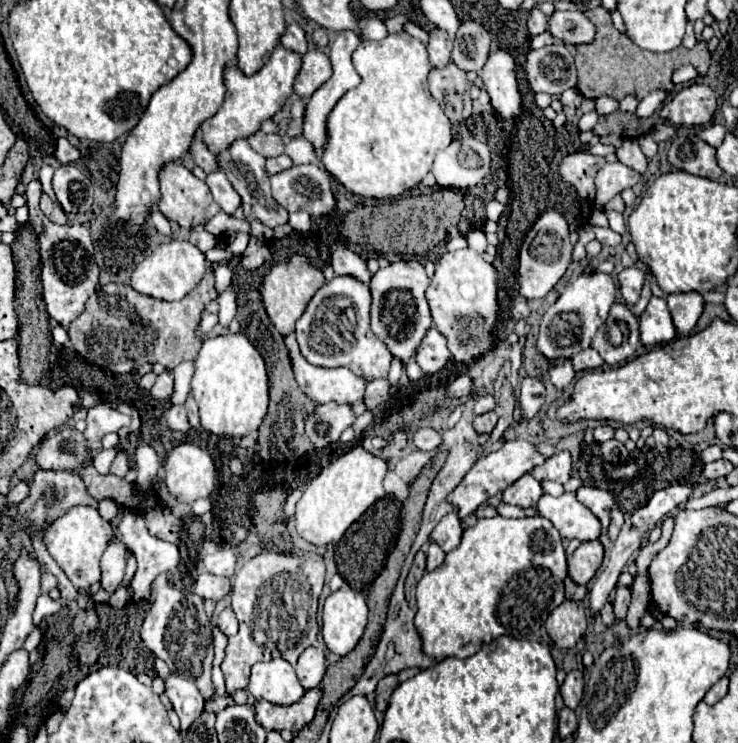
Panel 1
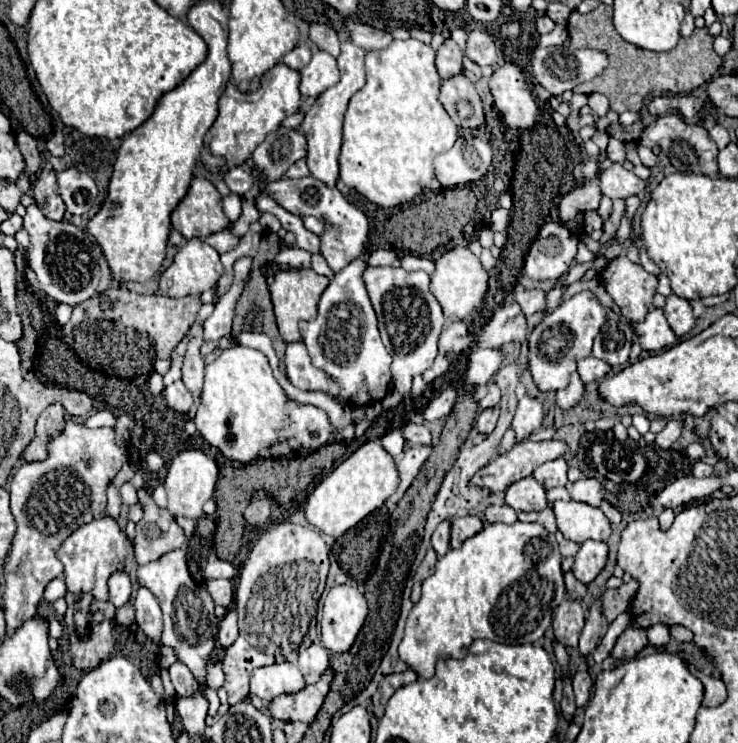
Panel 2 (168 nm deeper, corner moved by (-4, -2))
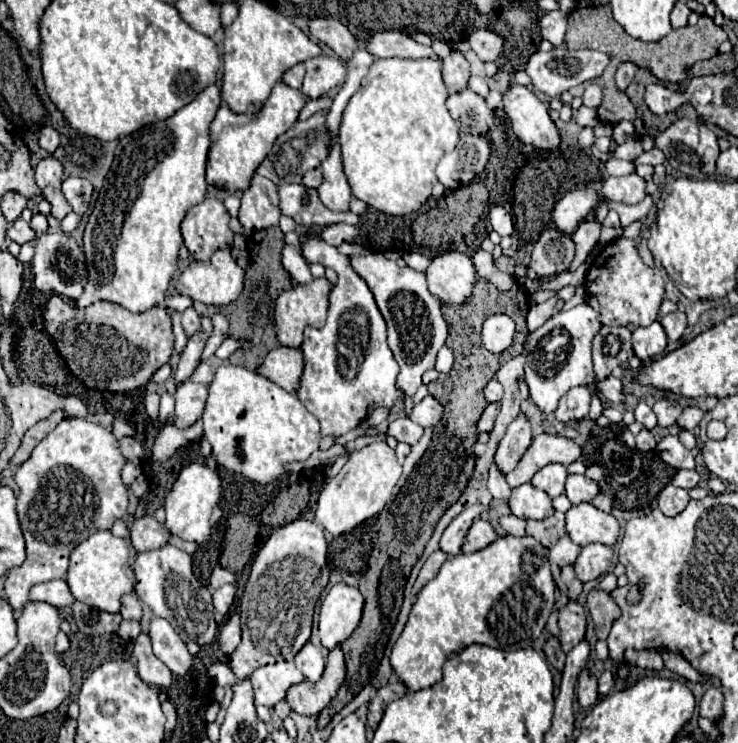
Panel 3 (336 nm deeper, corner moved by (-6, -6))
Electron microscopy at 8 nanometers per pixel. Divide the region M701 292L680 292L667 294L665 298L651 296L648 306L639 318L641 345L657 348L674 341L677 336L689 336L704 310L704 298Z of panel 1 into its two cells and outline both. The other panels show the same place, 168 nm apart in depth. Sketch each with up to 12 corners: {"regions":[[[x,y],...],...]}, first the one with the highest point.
{"regions":[[[701,292],[666,295],[679,337],[689,336],[705,306]],[[651,296],[639,318],[641,345],[678,336],[665,298]]]}

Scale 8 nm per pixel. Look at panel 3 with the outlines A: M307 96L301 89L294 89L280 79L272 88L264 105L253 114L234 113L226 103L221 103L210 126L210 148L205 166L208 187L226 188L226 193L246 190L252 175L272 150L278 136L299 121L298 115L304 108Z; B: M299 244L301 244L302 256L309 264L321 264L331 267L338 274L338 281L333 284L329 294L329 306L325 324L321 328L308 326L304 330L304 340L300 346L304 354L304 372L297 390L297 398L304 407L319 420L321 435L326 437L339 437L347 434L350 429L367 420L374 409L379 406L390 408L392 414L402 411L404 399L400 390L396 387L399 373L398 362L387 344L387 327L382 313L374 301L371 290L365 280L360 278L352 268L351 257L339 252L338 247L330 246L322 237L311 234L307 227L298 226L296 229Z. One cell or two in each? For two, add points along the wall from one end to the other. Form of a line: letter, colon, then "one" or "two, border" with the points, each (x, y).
A: one
B: one

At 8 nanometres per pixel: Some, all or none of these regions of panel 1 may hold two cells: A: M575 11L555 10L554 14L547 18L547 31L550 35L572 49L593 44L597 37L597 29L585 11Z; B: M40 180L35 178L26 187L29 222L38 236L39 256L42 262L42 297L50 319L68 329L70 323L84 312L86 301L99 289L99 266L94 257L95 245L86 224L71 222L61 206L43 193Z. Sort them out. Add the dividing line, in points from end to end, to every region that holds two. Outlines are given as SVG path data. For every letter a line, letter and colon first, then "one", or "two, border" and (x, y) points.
A: one
B: two, border (43, 193), (38, 202), (39, 209), (55, 223), (70, 223)

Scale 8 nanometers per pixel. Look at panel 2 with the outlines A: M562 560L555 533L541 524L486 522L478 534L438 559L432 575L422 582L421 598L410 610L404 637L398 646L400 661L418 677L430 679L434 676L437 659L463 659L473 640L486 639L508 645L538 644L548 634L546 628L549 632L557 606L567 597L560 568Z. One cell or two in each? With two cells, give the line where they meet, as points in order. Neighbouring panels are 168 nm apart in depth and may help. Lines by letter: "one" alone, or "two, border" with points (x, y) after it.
A: one

